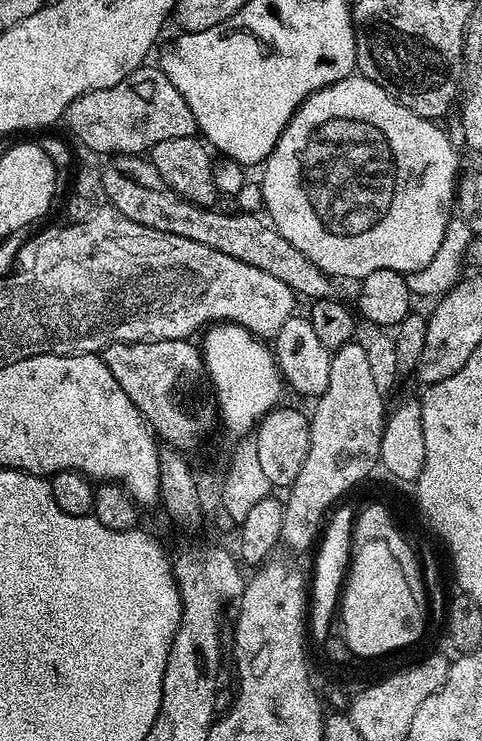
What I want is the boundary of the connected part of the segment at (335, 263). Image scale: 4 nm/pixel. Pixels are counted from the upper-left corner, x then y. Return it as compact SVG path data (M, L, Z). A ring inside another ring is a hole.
M359 74L350 75L345 80L339 80L318 90L313 96L307 96L300 103L300 109L292 115L286 130L282 130L274 150L262 165L264 177L259 177L258 183L262 190L263 211L267 219L272 227L278 230L278 234L282 234L286 242L290 242L290 246L302 250L302 254L306 254L306 258L310 258L314 266L318 266L328 276L339 278L341 281L344 279L359 282L366 278L366 274L374 274L374 270L394 270L405 274L420 272L426 266L430 266L434 254L438 254L438 246L442 246L442 238L448 229L448 222L454 216L454 197L458 177L462 172L460 156L456 153L451 138L439 128L440 126L437 121L427 120L414 114L414 110L402 106L402 102L398 102L390 93L382 90L382 86L370 82Z

